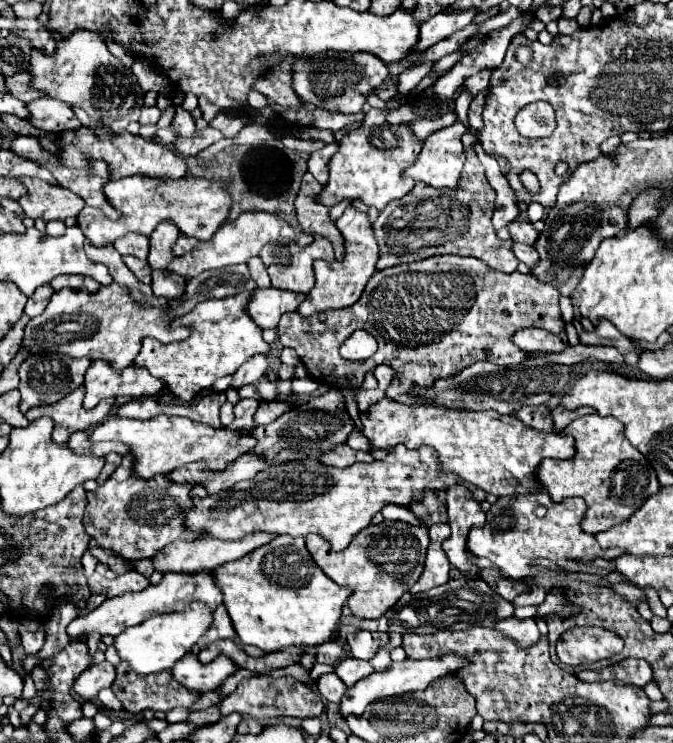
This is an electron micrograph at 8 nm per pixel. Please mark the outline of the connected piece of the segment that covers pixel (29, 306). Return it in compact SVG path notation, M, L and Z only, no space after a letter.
M50 285L38 287L38 289L34 291L34 295L28 299L28 303L26 303L26 311L24 311L24 313L28 313L30 317L40 315L40 313L46 309L46 305L48 305L52 293L54 293L54 289L52 289Z

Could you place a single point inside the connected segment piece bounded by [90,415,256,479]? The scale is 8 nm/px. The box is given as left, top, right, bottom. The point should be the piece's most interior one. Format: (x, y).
(159, 445)

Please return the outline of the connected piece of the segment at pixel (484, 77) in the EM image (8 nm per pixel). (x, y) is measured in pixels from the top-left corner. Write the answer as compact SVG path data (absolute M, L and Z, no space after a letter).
M484 69L484 71L468 77L468 79L464 81L464 89L472 91L474 95L478 95L482 89L488 87L488 79L490 79L490 77L492 77L492 69Z

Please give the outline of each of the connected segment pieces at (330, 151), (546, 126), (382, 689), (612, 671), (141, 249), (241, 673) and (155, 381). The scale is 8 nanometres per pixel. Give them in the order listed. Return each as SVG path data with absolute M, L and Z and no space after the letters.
M338 143L324 145L320 151L312 153L308 159L308 171L324 185L328 181L328 161L338 151Z
M546 101L530 103L516 115L514 123L516 123L516 131L520 135L530 135L532 139L550 137L556 127L554 109Z
M444 655L444 657L436 657L436 659L404 659L402 663L392 663L384 673L372 673L364 679L360 679L354 687L350 687L346 691L346 695L342 697L340 703L340 711L344 717L348 715L360 715L364 713L364 709L378 699L384 697L392 697L392 695L402 695L402 693L410 693L410 691L422 691L426 689L432 681L444 677L444 675L452 675L456 671L460 671L462 667L468 665L468 659L458 657L458 655Z
M622 659L616 665L604 667L600 671L580 671L576 673L578 679L582 681L620 681L636 687L644 687L646 683L652 681L652 667L642 661L642 659Z
M124 235L124 237L116 239L114 247L120 255L134 255L138 259L146 259L150 241L144 235Z
M238 669L238 671L236 671L232 677L228 677L228 679L224 681L224 685L220 687L220 699L228 697L244 677L252 677L252 675L256 675L256 673L248 673L248 671L244 671L244 669Z
M96 359L86 371L84 387L86 387L84 407L92 409L106 397L116 397L116 399L154 397L164 391L164 379L152 377L148 369L136 365L128 365L124 371L114 371L110 363Z

